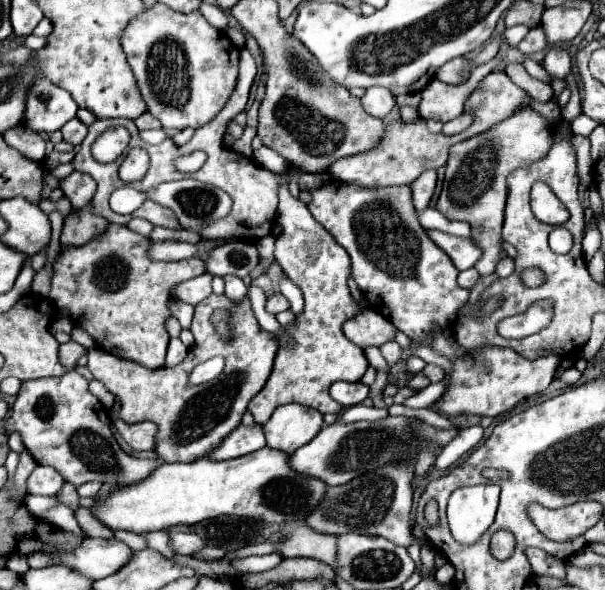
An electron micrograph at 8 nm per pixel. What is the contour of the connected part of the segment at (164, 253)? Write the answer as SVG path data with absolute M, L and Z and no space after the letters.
M152 242L150 258L154 260L184 260L196 254L196 246L188 242Z

